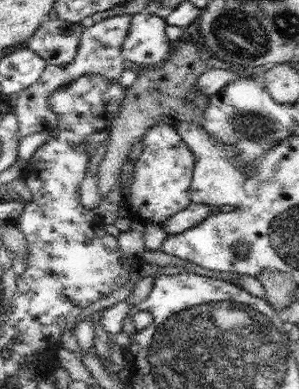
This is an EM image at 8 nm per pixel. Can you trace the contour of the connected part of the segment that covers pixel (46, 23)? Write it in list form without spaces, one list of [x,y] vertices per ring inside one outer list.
[[[60,18],[44,19],[28,39],[28,48],[52,66],[69,65],[78,51],[84,27]]]

